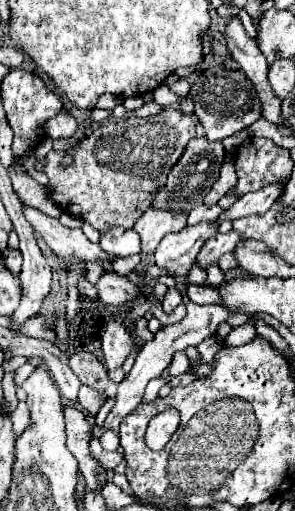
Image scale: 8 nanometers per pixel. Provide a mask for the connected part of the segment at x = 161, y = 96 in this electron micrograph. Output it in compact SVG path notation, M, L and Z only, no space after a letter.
M160 84L152 94L154 94L154 102L156 102L156 104L162 104L162 106L168 106L168 104L172 104L172 102L176 104L176 102L180 100L180 96L176 96L176 94L170 92L168 84Z

